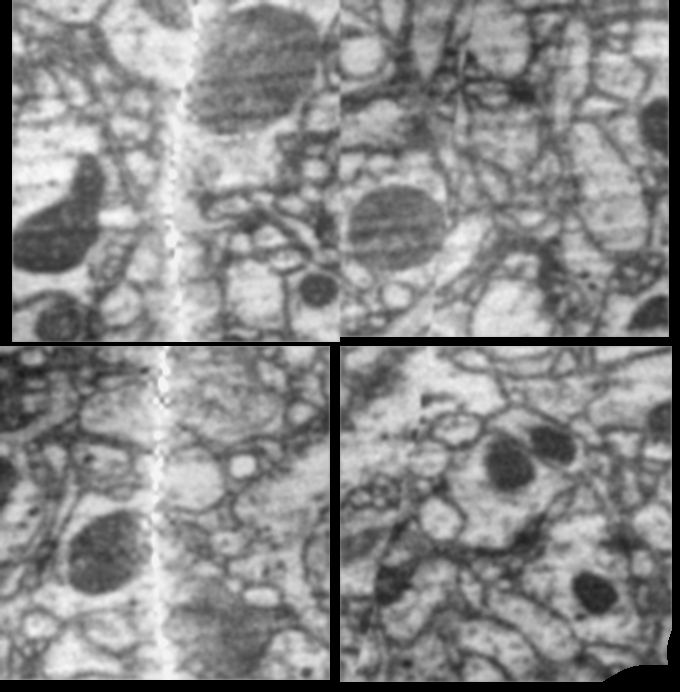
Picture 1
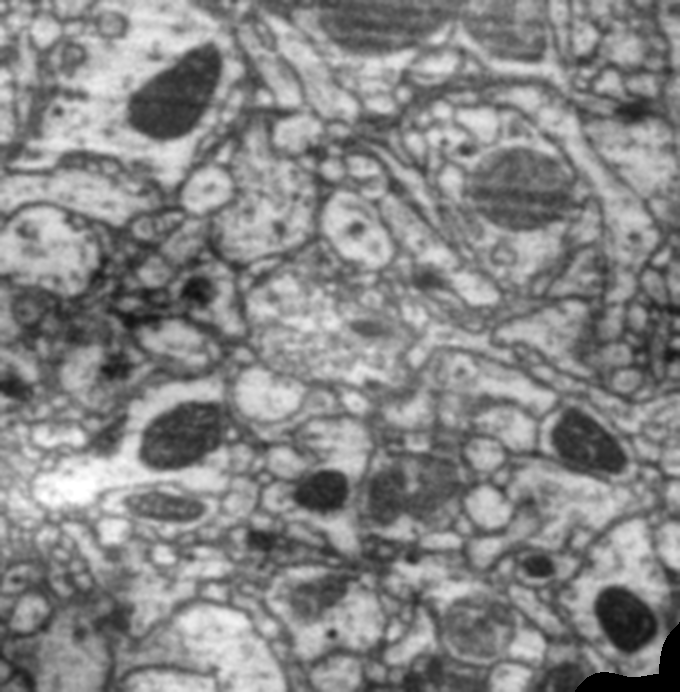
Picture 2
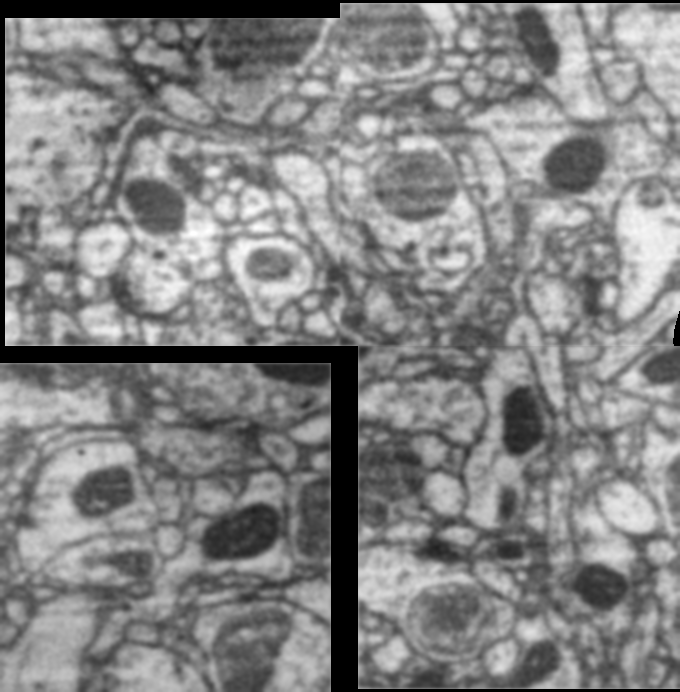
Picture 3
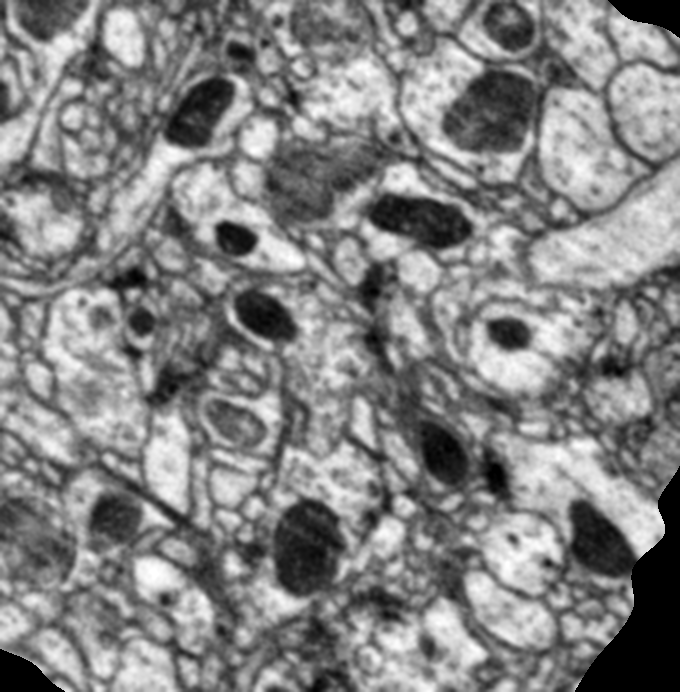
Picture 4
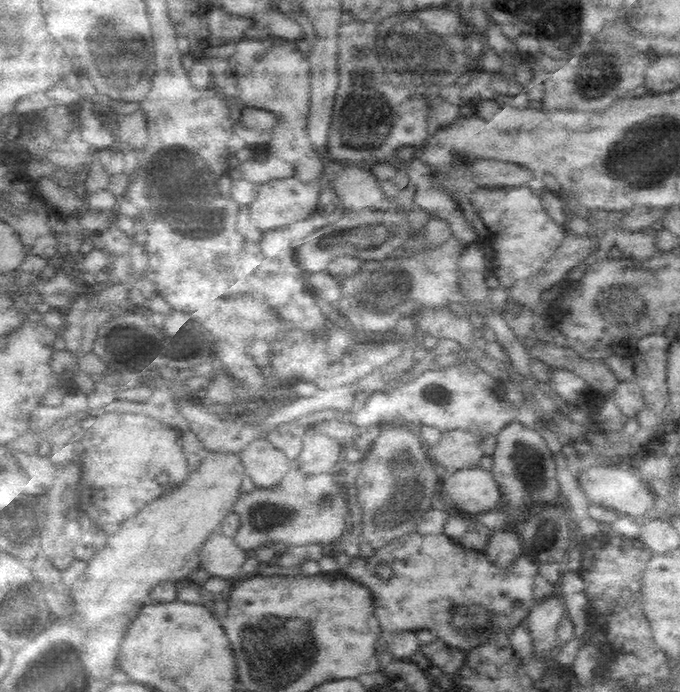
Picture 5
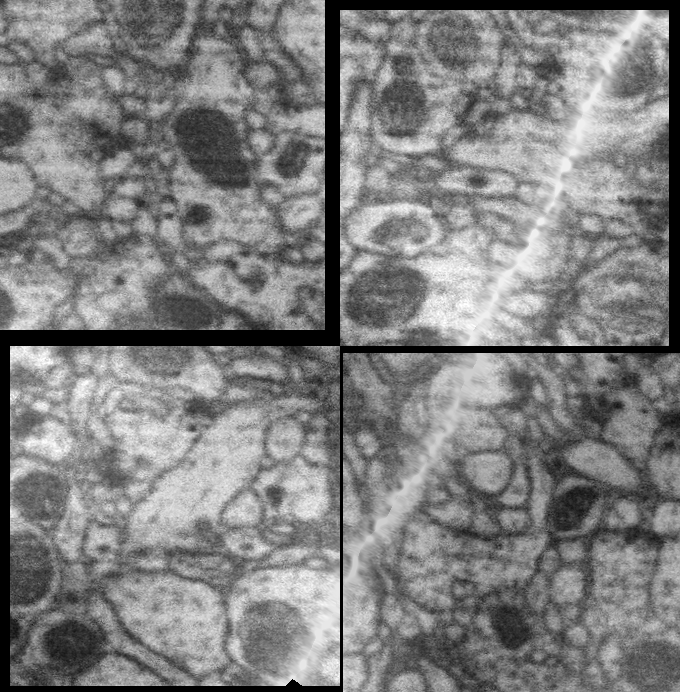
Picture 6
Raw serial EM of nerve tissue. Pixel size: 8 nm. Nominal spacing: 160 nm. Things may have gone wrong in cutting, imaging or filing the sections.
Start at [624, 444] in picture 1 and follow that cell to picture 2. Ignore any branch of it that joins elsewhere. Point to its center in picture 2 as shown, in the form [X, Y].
[679, 457]

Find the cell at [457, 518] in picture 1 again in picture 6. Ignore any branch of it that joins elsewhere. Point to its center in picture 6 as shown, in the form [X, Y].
[487, 472]

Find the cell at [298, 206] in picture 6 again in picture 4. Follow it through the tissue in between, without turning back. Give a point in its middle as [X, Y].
[239, 459]

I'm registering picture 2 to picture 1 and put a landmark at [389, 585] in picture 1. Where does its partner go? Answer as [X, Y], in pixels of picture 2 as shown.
[424, 573]

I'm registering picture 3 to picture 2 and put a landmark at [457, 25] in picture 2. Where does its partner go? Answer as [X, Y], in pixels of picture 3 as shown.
[334, 46]

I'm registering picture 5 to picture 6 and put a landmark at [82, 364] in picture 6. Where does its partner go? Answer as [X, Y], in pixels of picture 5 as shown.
[41, 411]

